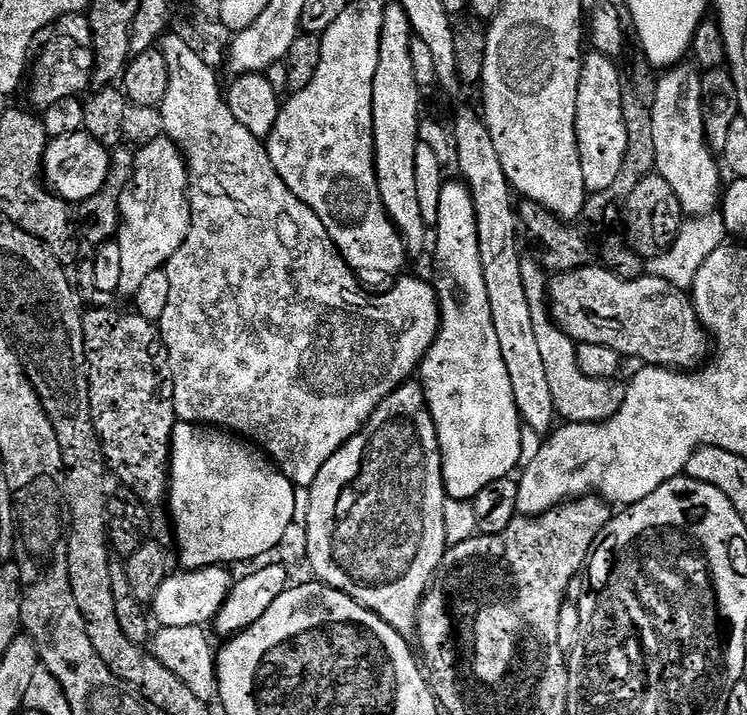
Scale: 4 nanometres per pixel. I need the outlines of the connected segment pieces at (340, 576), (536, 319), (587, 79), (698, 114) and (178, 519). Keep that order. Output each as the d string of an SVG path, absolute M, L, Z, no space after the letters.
M405 382L391 392L382 403L372 411L368 423L356 435L351 436L318 470L318 478L312 484L308 496L308 560L316 571L317 581L329 584L339 592L345 592L351 600L357 600L364 608L378 613L394 630L404 637L411 637L416 629L416 613L420 610L420 602L432 577L436 575L436 567L442 562L446 551L444 518L446 513L446 493L444 490L444 463L440 457L440 443L434 426L434 418L428 412L428 399L424 396L423 387L416 382Z
M521 259L520 270L526 298L530 302L534 339L538 341L538 350L542 353L543 364L546 365L546 378L550 381L550 394L554 398L556 415L561 421L570 424L599 424L601 420L608 420L620 409L624 401L625 385L620 385L616 380L599 380L586 375L582 370L576 352L576 341L567 336L556 325L555 320L550 318L550 280L549 277L544 277L545 269L533 260Z
M592 50L583 57L580 65L580 85L576 103L576 141L582 162L584 187L589 193L604 192L616 184L624 159L628 156L628 124L624 121L626 88L620 85L622 72L616 69L617 61Z
M681 62L667 69L658 79L650 111L655 171L670 182L689 217L713 213L722 200L722 168L704 133L704 78L700 68L692 62Z
M180 422L172 431L170 487L166 504L172 507L172 520L176 523L181 569L229 566L239 560L256 560L274 551L283 542L296 516L296 495L296 485L249 441L225 429L206 424Z

